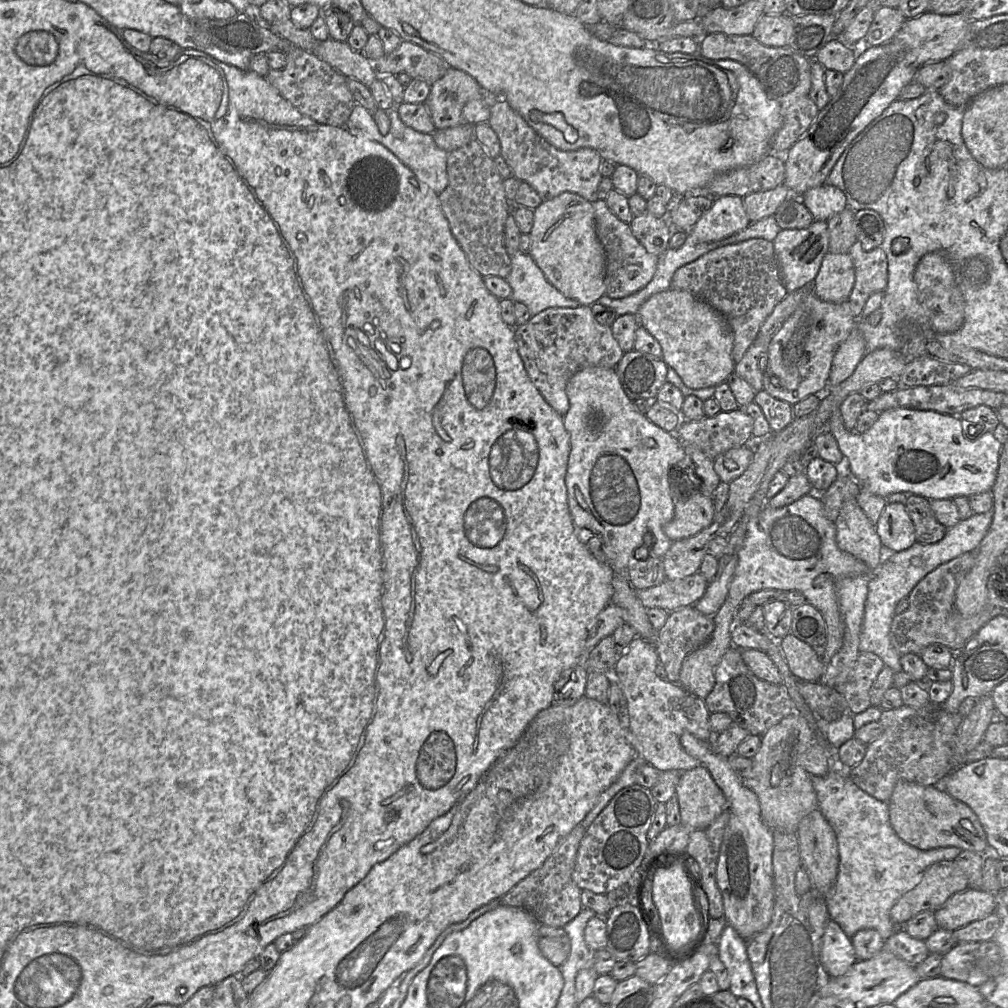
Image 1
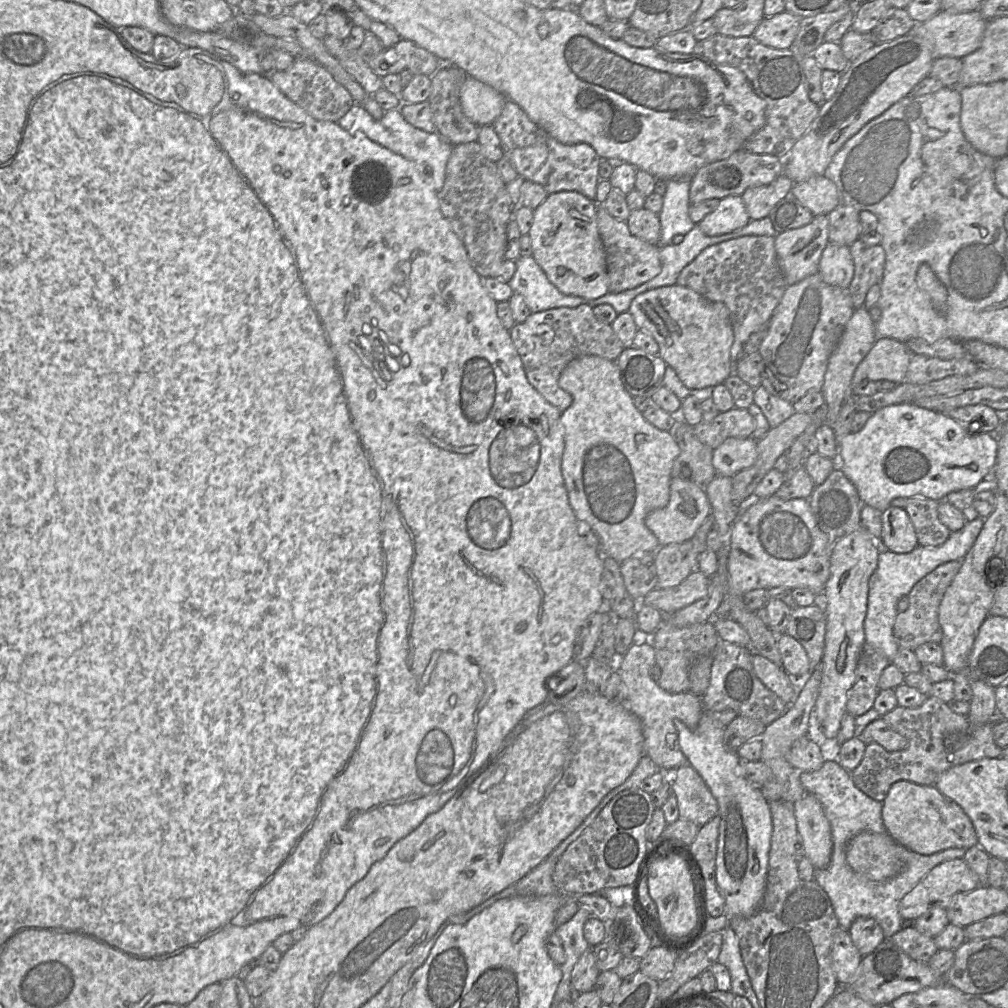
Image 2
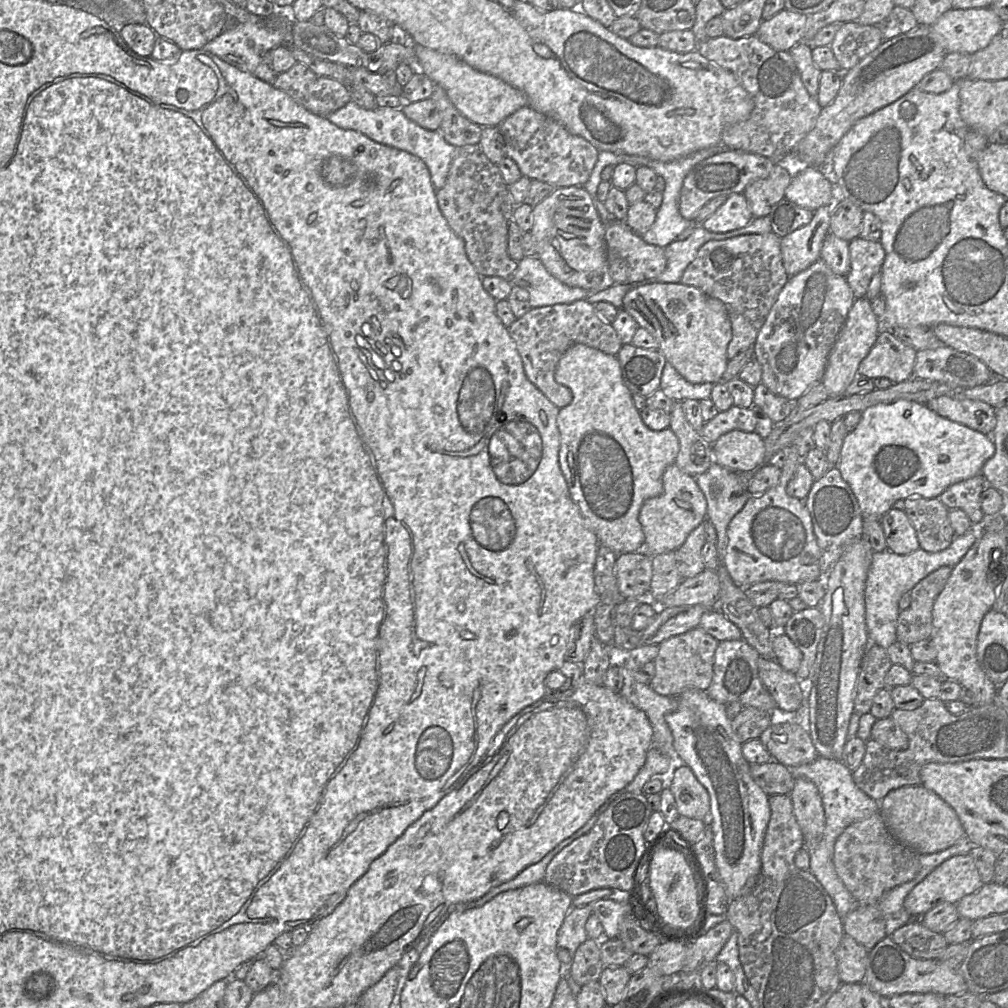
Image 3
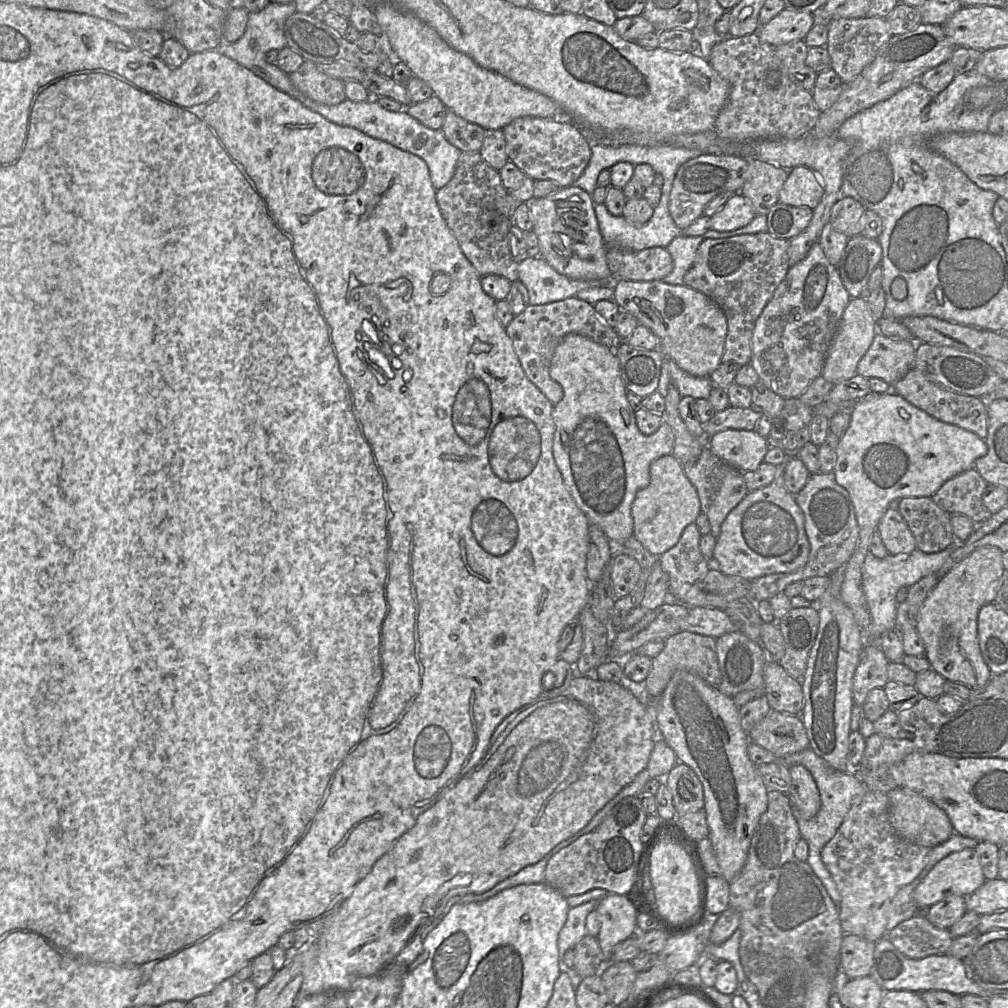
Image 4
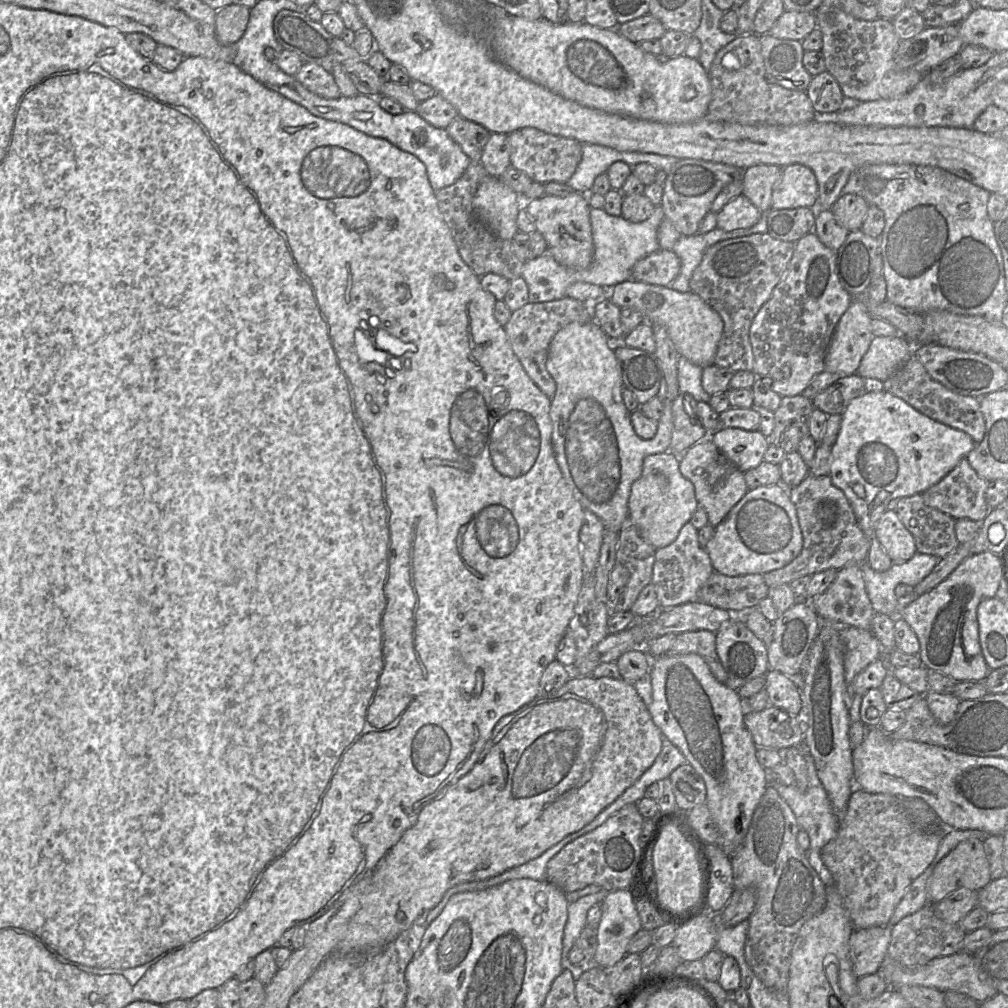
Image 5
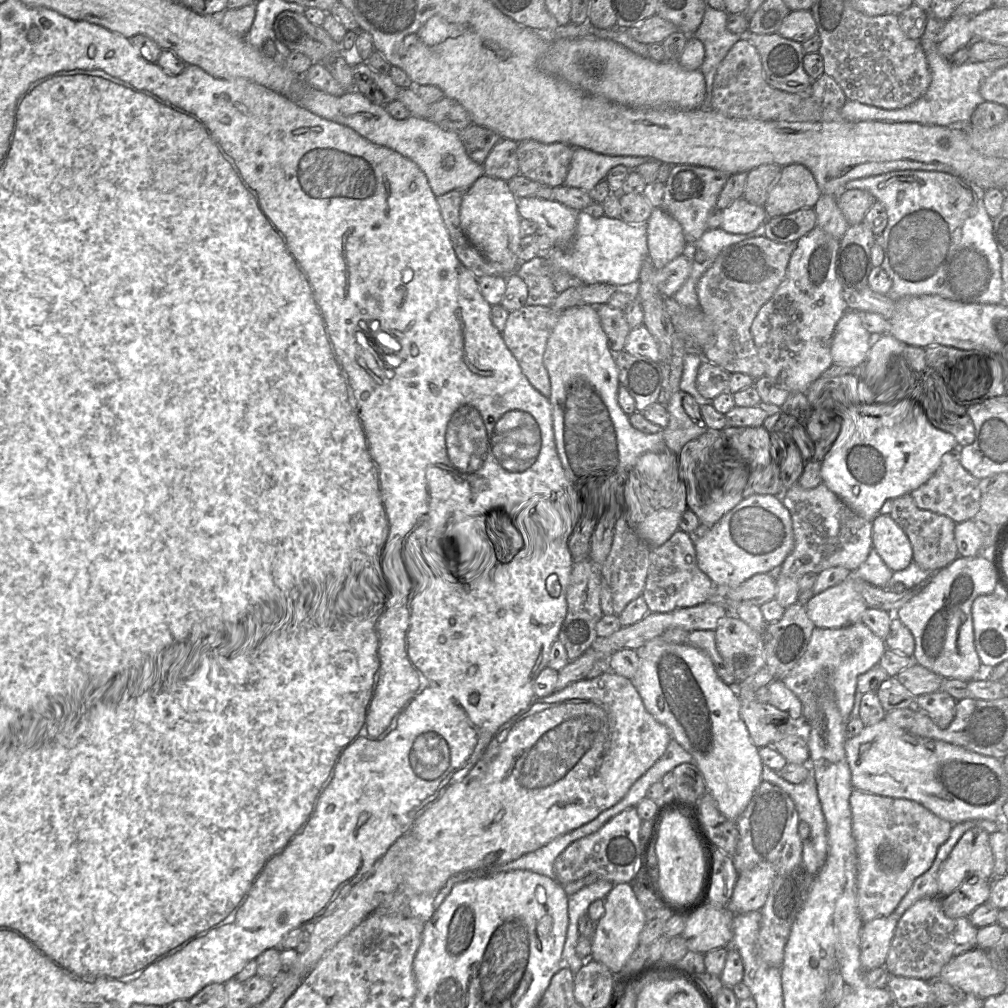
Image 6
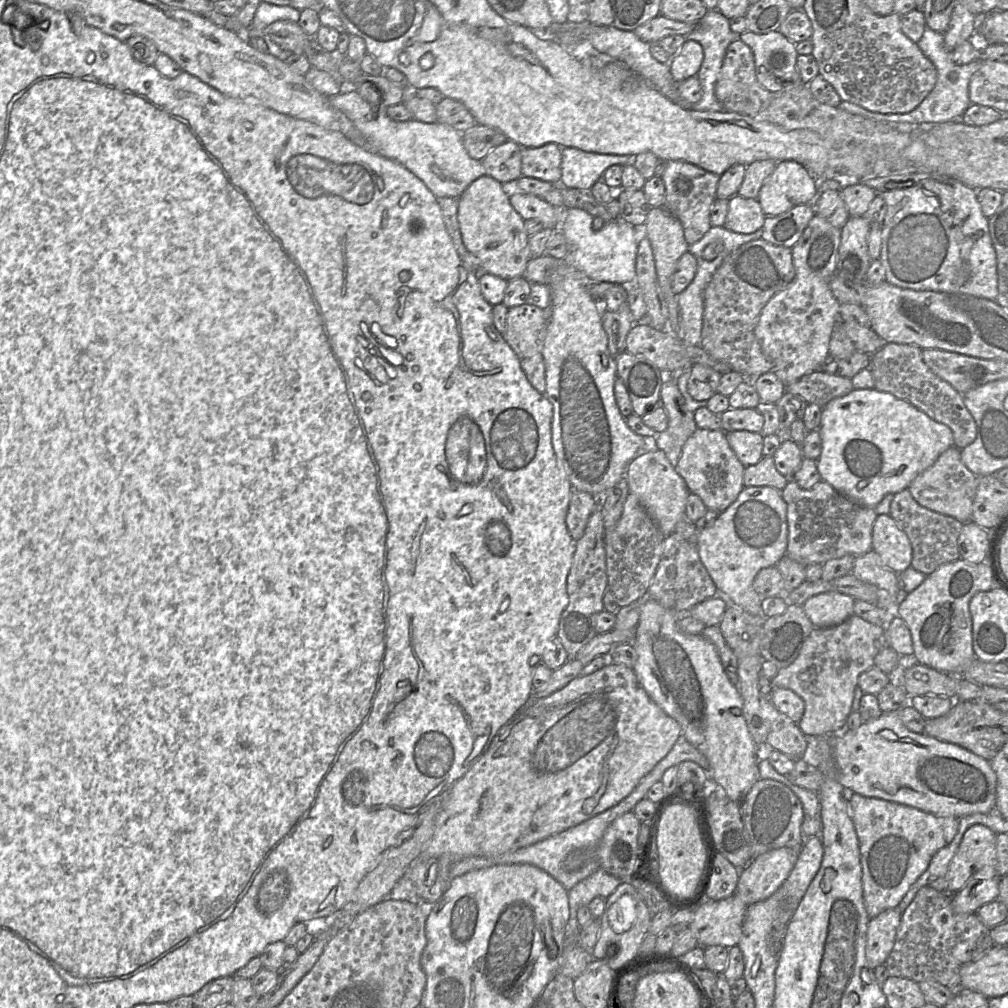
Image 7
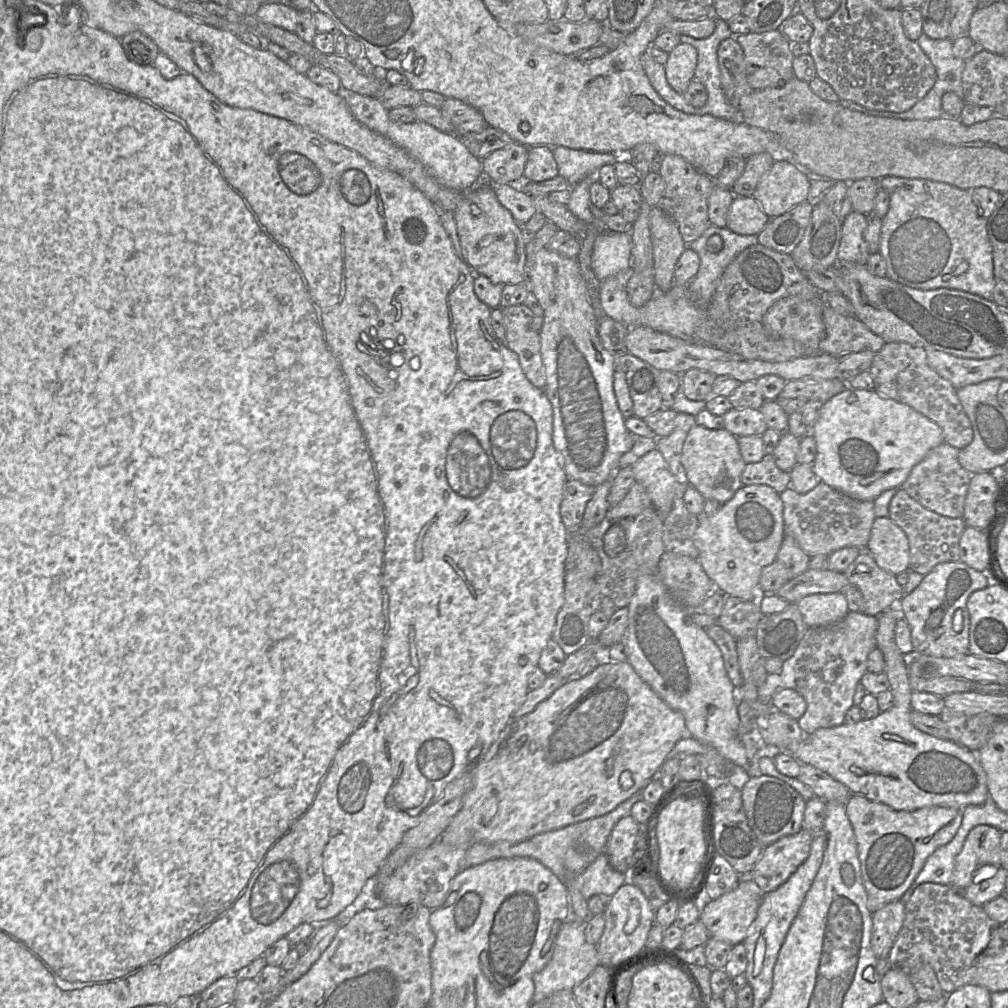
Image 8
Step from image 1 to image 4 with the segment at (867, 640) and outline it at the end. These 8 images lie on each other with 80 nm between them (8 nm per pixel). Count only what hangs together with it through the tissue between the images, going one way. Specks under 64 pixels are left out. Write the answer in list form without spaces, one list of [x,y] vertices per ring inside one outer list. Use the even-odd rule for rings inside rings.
[[[955,545],[936,553],[925,553],[917,548],[908,555],[889,554],[883,559],[868,552],[863,565],[862,584],[872,622],[878,635],[881,636],[882,633],[895,629],[898,590],[903,586],[910,587],[925,576],[938,572],[954,547]]]

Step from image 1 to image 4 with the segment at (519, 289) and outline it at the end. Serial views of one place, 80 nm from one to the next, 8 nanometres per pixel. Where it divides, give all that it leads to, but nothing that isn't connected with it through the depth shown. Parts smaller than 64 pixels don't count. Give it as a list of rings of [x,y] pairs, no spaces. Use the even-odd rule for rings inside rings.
[[[528,257],[518,265],[519,279],[527,288],[530,305],[548,304],[576,296],[587,288],[611,285],[613,277],[607,279],[571,279],[557,272],[544,258]]]

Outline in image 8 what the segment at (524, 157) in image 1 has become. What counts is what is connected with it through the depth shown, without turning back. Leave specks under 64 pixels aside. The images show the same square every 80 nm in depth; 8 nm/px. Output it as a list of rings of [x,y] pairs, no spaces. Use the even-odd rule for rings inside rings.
[[[545,145],[529,147],[524,170],[525,182],[543,182],[558,175],[552,148]]]

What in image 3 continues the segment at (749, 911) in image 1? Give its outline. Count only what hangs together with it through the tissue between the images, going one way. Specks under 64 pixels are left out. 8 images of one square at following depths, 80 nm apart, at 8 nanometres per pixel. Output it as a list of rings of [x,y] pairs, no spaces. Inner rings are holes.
[[[688,689],[677,698],[677,710],[667,714],[665,721],[673,735],[675,756],[691,768],[709,793],[710,815],[705,821],[713,831],[715,863],[730,901],[747,894],[761,870],[761,851],[771,815],[769,796],[750,774],[751,764],[742,754],[743,743],[732,728],[732,719],[727,716],[726,705],[712,700],[705,691],[698,689]]]

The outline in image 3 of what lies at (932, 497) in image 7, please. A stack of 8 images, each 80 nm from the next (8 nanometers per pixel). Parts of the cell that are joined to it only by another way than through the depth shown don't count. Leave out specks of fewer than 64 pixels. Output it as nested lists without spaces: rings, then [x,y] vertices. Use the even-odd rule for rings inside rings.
[[[979,473],[950,485],[938,498],[948,509],[962,509],[972,524],[976,524],[985,516],[981,508],[981,493],[986,486],[989,486],[986,478]]]

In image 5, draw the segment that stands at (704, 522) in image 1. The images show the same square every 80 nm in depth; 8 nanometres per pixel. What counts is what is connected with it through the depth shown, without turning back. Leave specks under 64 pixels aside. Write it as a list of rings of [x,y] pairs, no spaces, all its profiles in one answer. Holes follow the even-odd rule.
[[[671,451],[645,457],[642,474],[631,486],[628,518],[640,536],[655,549],[671,544],[700,506],[694,485],[680,472],[679,458],[679,455]]]

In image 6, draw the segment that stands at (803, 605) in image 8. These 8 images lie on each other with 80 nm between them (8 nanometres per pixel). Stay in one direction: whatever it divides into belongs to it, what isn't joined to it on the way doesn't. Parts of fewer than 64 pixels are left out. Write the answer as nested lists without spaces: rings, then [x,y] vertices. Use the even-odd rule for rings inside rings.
[[[855,573],[841,583],[814,594],[805,604],[808,617],[816,627],[841,628],[862,620],[868,608],[855,590]]]

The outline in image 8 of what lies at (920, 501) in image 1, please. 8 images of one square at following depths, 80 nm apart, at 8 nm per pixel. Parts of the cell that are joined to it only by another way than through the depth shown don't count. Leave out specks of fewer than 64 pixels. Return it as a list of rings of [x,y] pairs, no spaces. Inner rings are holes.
[[[902,488],[897,489],[889,504],[889,516],[907,535],[910,549],[909,570],[928,574],[937,564],[960,561],[959,542],[966,523],[963,518],[950,518],[923,507]]]

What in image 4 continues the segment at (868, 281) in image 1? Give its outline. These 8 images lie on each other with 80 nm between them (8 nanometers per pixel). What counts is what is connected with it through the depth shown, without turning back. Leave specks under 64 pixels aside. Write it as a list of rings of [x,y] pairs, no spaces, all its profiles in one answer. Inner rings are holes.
[[[862,234],[848,239],[837,271],[851,298],[860,297],[874,268],[881,264],[882,248],[878,239]]]

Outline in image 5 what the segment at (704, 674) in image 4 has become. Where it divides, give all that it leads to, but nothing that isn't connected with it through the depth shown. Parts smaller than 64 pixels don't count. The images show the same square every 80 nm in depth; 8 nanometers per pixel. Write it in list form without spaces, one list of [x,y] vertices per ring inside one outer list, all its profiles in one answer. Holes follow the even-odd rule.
[[[698,630],[679,633],[667,655],[684,655],[694,653],[703,658],[713,676],[721,683],[726,682],[727,673],[716,652],[716,633]]]

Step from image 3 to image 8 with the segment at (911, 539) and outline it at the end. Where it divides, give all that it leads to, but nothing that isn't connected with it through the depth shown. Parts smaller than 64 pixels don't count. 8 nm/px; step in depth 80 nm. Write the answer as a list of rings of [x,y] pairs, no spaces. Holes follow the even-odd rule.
[[[876,517],[866,550],[880,568],[895,576],[909,570],[908,537],[889,517]]]

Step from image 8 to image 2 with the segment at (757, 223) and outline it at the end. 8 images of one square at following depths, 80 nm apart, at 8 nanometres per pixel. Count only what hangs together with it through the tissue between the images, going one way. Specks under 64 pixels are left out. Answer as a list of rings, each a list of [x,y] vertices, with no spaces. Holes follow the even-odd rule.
[[[730,195],[696,225],[707,236],[719,236],[745,227],[750,220],[742,197]]]

